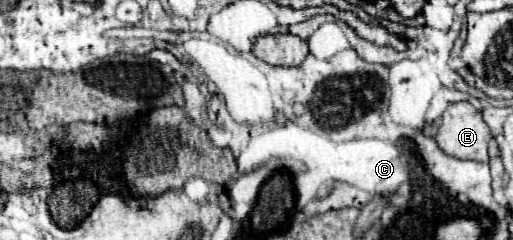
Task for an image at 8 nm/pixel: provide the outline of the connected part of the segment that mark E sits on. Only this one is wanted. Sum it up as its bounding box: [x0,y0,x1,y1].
[436,102,490,162]

